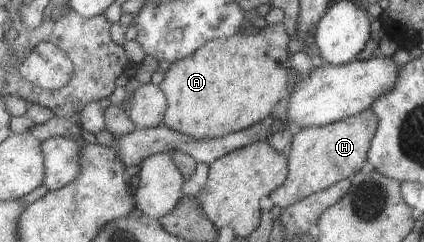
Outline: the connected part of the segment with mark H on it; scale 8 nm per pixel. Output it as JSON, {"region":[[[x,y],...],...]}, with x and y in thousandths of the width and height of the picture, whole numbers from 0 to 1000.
{"region":[[[866,446],[837,475],[771,517],[733,521],[691,537],[689,574],[684,583],[686,616],[677,640],[677,740],[658,777],[632,798],[632,814],[644,847],[653,847],[653,855],[660,855],[663,864],[667,864],[667,855],[682,855],[686,843],[717,822],[717,814],[724,814],[729,802],[757,789],[759,781],[795,756],[800,744],[842,715],[847,698],[851,698],[851,682],[861,674],[863,640],[873,603],[873,574],[880,566],[889,521],[889,479],[877,463],[875,446]]]}

